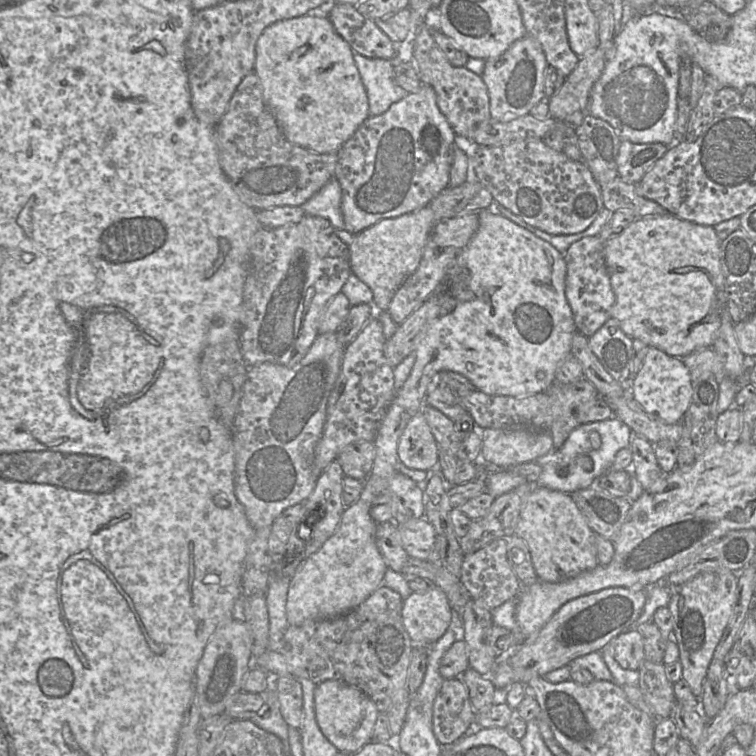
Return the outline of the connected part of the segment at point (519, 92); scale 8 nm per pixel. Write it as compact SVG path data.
M531 35L515 41L500 56L485 60L482 76L489 93L490 117L509 122L530 114L531 109L546 97L544 76L548 63L540 43Z

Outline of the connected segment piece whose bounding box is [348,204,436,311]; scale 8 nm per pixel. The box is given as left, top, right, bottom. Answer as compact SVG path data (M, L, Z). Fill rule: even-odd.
M428 204L411 213L382 219L354 235L348 246L351 271L369 286L377 310L387 311L397 289L417 269L435 224L433 210Z

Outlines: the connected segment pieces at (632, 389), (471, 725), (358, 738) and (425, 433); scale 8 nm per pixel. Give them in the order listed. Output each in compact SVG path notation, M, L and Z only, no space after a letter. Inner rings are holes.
M649 347L642 365L628 383L630 395L649 414L667 424L678 423L688 410L693 389L689 369L680 358L656 347Z
M461 677L444 680L434 704L432 725L441 746L461 739L475 729L476 711Z
M326 680L316 685L314 703L318 727L339 753L352 755L372 741L379 712L374 702L359 689L343 681Z
M417 412L407 423L398 442L398 458L408 468L428 471L438 462L439 446L423 412Z

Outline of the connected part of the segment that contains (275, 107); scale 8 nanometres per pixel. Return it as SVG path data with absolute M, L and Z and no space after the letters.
M306 14L303 16L277 21L264 29L256 42L254 72L260 79L263 88L263 99L273 113L285 137L292 143L318 154L337 152L349 140L362 123L370 116L365 87L353 59L354 51L350 45L335 31L327 17Z

